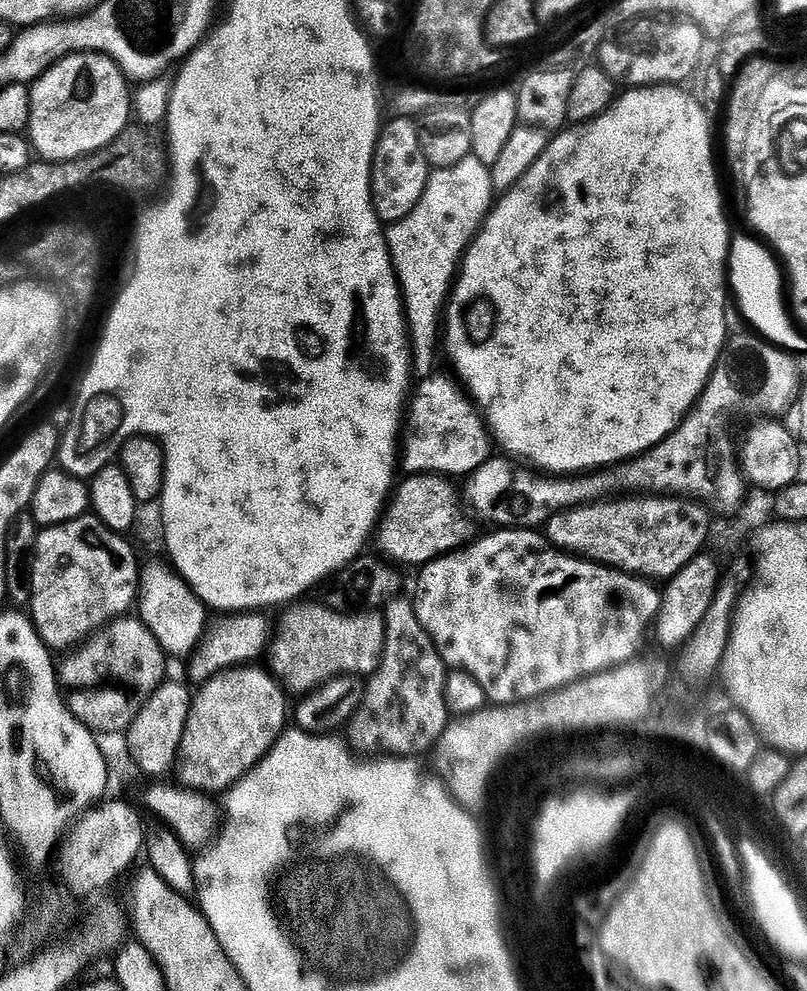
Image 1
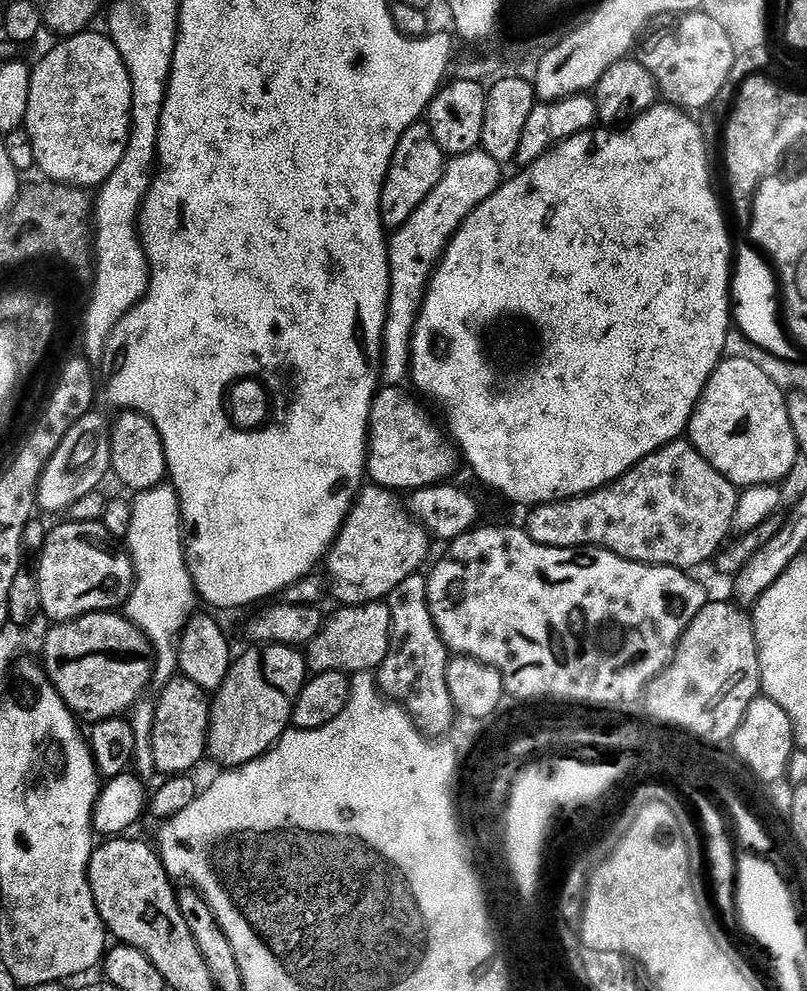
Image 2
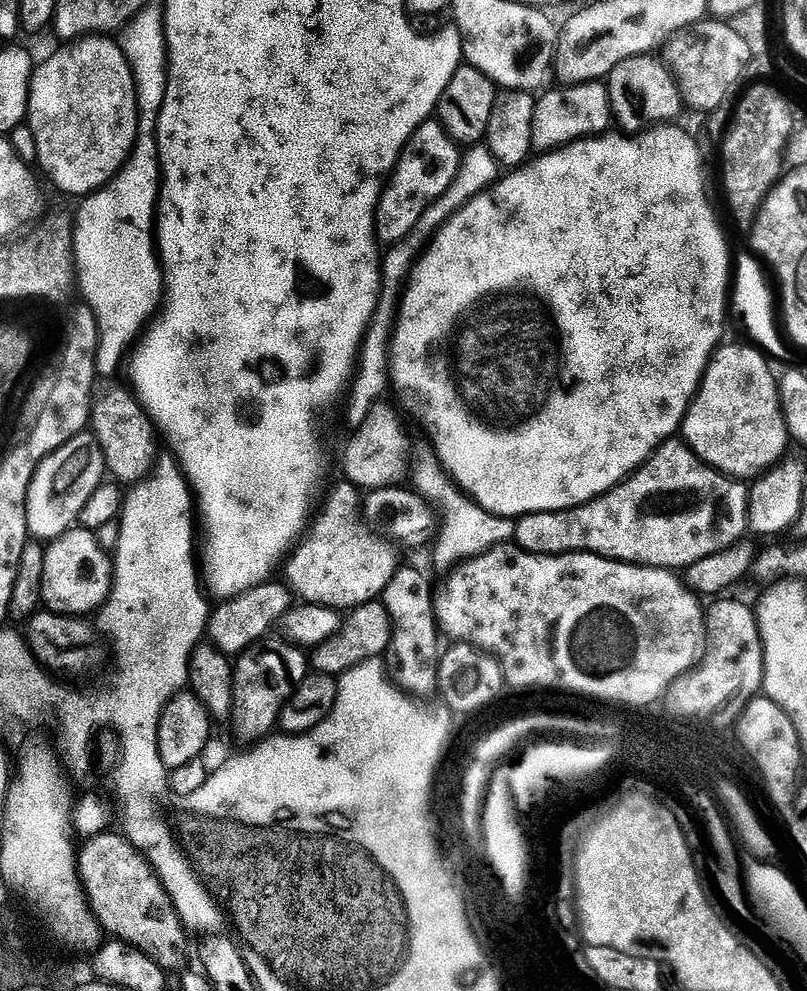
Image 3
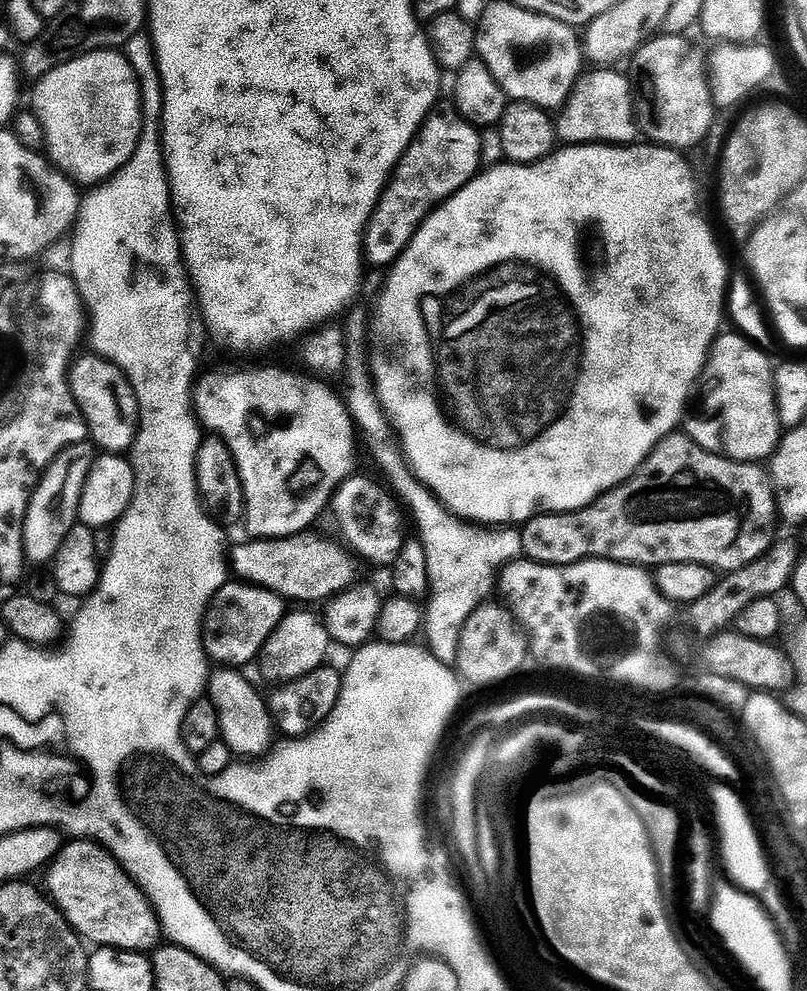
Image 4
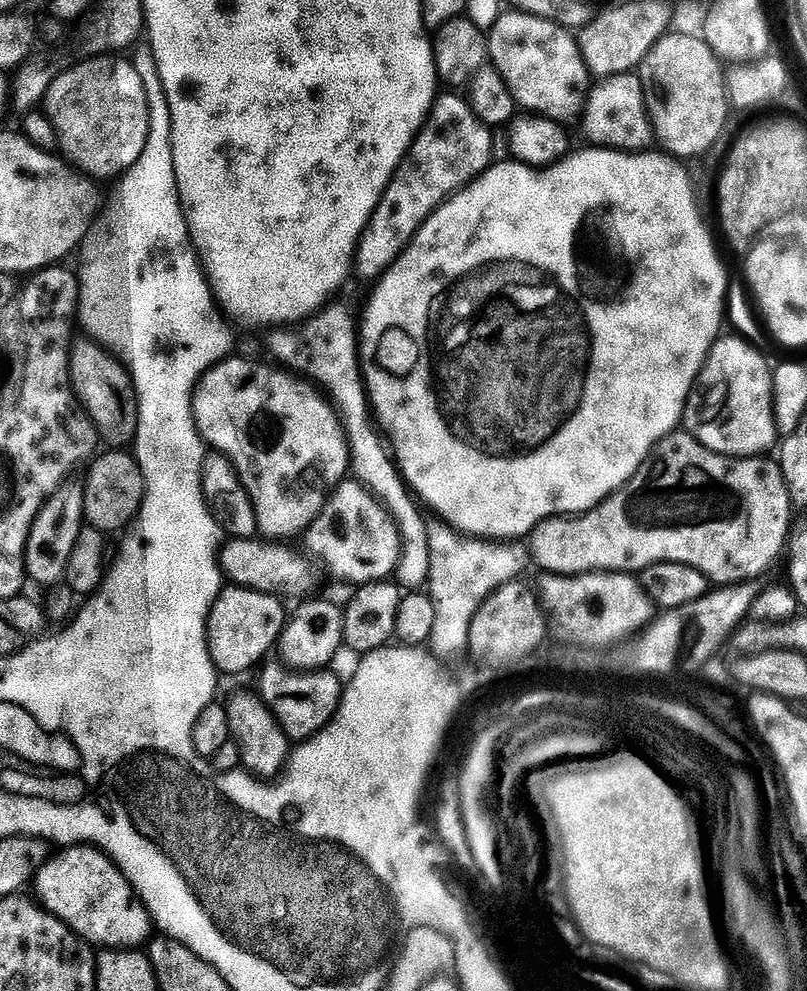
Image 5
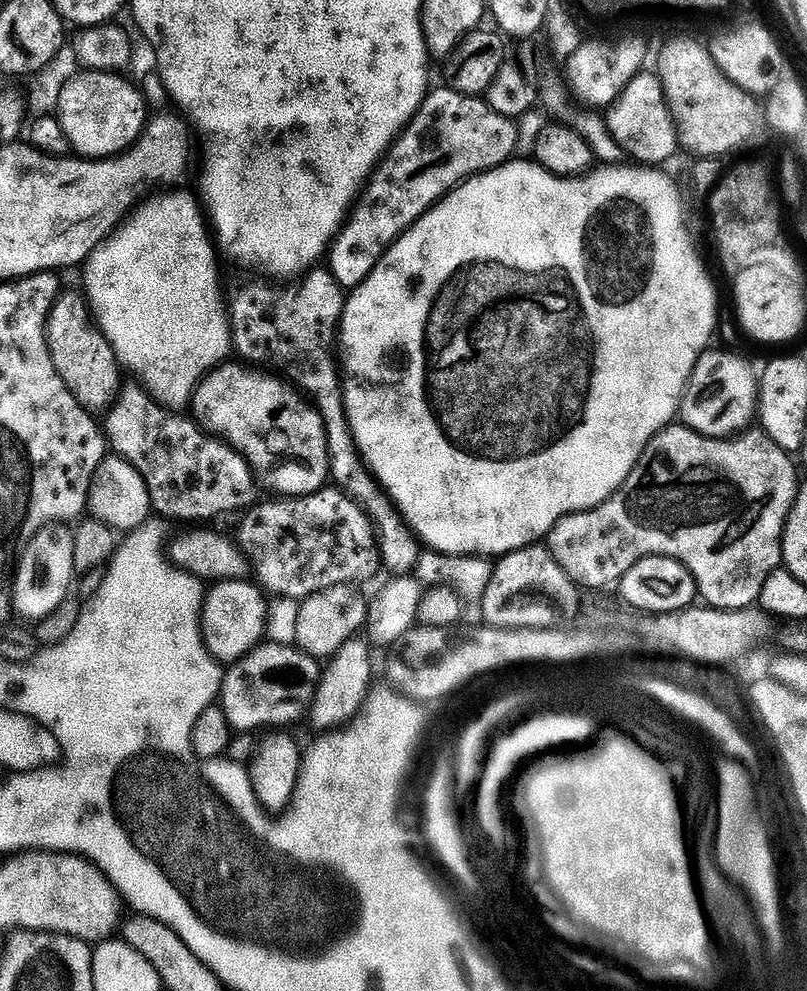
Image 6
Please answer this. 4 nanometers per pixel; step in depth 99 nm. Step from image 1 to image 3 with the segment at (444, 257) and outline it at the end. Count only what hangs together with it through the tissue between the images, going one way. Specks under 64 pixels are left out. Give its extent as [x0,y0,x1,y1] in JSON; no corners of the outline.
[380,142,502,328]

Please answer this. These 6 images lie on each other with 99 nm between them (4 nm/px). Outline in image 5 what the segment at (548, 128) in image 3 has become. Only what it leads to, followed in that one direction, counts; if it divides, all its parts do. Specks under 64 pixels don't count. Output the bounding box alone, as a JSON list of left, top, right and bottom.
[582,72,654,152]

